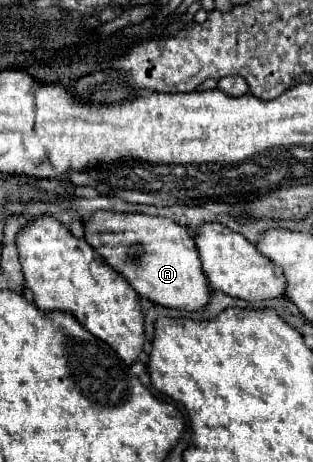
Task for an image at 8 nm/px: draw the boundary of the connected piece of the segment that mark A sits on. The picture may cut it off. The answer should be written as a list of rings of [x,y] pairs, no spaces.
[[[95,212],[85,222],[85,240],[111,264],[143,298],[177,310],[199,312],[209,304],[211,288],[191,232],[171,218],[147,214]]]

